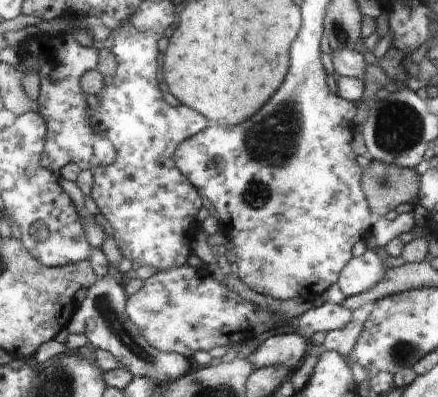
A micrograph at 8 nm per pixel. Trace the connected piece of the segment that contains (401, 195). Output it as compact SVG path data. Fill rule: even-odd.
M373 160L370 168L363 169L360 185L372 216L384 217L399 205L419 203L415 169Z

